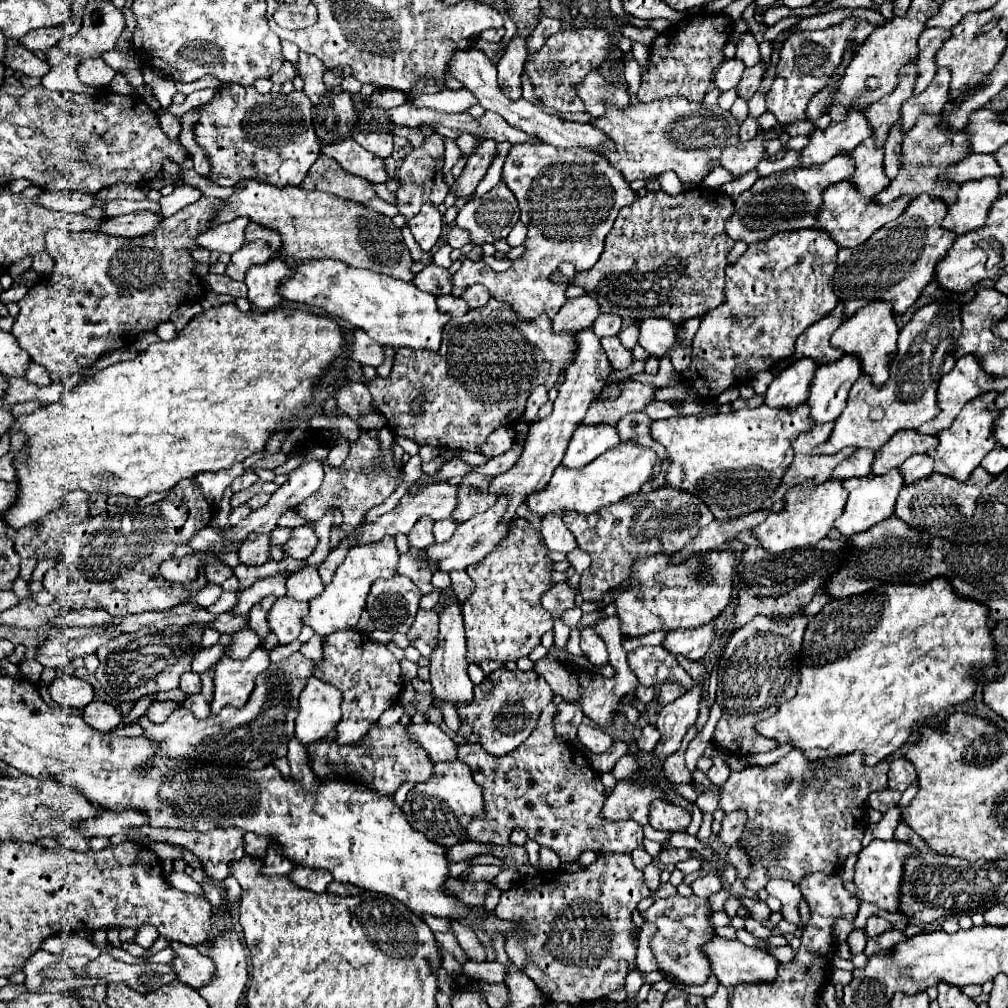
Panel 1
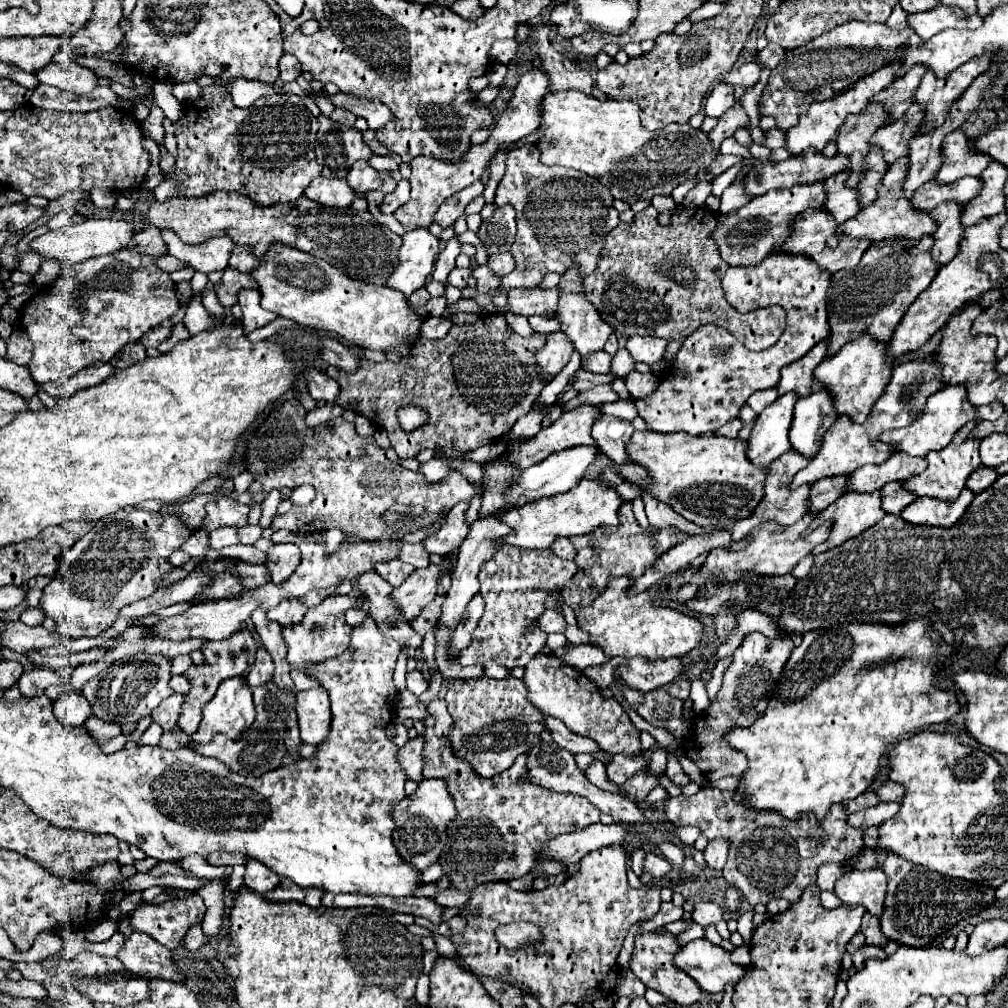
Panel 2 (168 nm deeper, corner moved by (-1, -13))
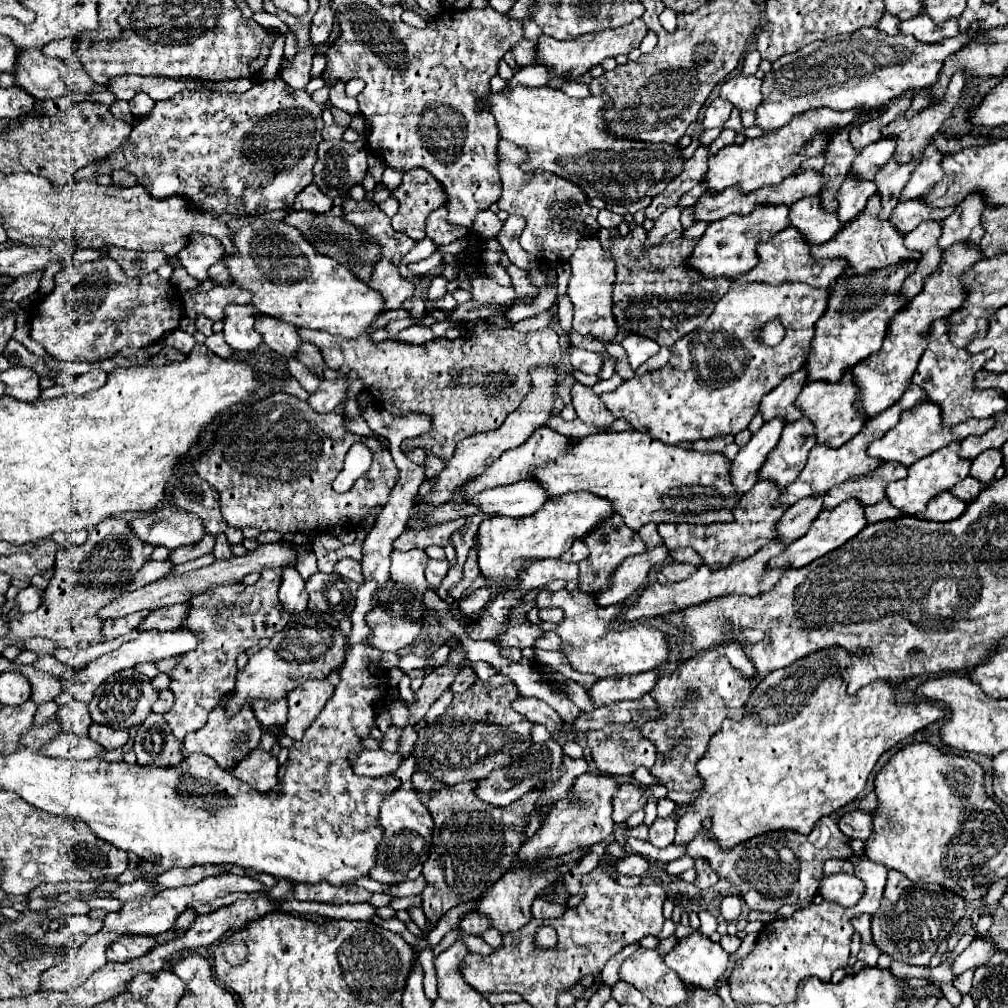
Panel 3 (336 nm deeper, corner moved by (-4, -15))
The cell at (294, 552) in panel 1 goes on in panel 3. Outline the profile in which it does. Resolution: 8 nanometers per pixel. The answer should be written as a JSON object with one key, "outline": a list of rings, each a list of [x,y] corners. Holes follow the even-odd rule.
{"outline":[[[271,568],[261,572],[261,580],[245,586],[241,582],[209,588],[201,596],[191,596],[187,600],[187,620],[183,628],[191,628],[199,636],[199,644],[193,652],[181,656],[177,666],[169,672],[169,690],[175,696],[173,708],[165,714],[175,738],[183,740],[185,734],[203,728],[209,712],[219,704],[223,694],[229,694],[235,686],[235,658],[241,652],[253,648],[261,638],[269,638],[283,630],[295,612],[285,612],[279,604],[277,590],[281,584],[283,568]]]}

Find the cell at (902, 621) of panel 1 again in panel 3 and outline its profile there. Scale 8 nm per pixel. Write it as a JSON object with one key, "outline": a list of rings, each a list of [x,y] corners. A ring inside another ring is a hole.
{"outline":[[[829,648],[813,652],[759,680],[745,704],[745,716],[739,722],[725,720],[721,730],[711,736],[707,752],[697,764],[703,788],[699,796],[687,804],[685,814],[677,816],[677,836],[673,844],[687,846],[695,836],[705,834],[717,842],[719,848],[731,850],[737,844],[775,830],[793,830],[807,836],[821,816],[837,812],[859,796],[883,752],[945,716],[943,710],[931,704],[895,704],[895,686],[889,682],[873,682],[855,696],[849,696],[841,678],[841,670],[849,664],[851,656],[847,652]],[[705,818],[711,820],[709,828],[703,826]]]}

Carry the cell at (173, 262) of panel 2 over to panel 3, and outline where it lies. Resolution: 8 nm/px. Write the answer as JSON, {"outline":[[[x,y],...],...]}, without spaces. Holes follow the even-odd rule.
{"outline":[[[107,246],[107,252],[121,266],[121,270],[131,278],[149,274],[167,262],[167,256],[163,256],[163,252],[131,252],[131,250],[111,248],[111,246]]]}

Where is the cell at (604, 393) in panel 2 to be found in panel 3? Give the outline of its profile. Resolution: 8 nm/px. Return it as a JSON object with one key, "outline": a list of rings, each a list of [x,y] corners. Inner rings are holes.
{"outline":[[[745,284],[731,288],[717,304],[707,322],[695,332],[679,338],[671,346],[669,362],[643,376],[635,376],[623,382],[617,390],[601,394],[607,410],[617,419],[629,422],[633,430],[647,432],[655,440],[665,444],[691,444],[697,440],[709,440],[721,434],[737,434],[745,430],[751,418],[757,414],[759,400],[769,394],[783,378],[803,368],[805,358],[811,350],[811,340],[815,334],[815,322],[823,316],[827,308],[827,288],[809,288],[807,284]],[[769,320],[781,320],[785,328],[785,338],[777,346],[759,344],[757,332],[761,324]]]}

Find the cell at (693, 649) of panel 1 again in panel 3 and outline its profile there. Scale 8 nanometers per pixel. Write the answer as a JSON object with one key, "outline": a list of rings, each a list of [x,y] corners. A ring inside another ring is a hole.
{"outline":[[[643,672],[639,676],[613,676],[605,680],[597,680],[593,688],[587,690],[593,706],[607,706],[619,700],[639,700],[643,694],[651,692],[657,684],[657,672]]]}

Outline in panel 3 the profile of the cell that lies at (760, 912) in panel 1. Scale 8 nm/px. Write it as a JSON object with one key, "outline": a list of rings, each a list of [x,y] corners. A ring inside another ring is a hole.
{"outline":[[[865,854],[859,856],[859,864],[856,864],[854,874],[865,885],[863,898],[851,906],[841,908],[839,904],[823,902],[819,906],[809,904],[803,910],[797,910],[791,918],[777,918],[769,924],[765,924],[759,932],[759,940],[755,948],[739,960],[727,982],[731,988],[731,996],[735,1004],[787,1004],[795,1000],[795,992],[801,980],[809,976],[819,976],[821,980],[831,980],[831,974],[837,968],[845,968],[849,960],[849,944],[853,936],[853,928],[849,920],[863,912],[875,912],[879,908],[885,880],[887,880],[887,868],[883,864],[871,862]]]}

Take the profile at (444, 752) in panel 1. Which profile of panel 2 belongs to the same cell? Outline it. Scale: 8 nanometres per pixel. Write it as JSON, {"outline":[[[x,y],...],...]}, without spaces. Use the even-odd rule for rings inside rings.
{"outline":[[[416,736],[406,746],[402,746],[400,752],[398,752],[400,766],[406,770],[408,778],[414,780],[414,782],[422,782],[424,780],[424,776],[422,776],[422,770],[424,770],[424,756],[422,756],[424,742],[426,742],[426,738]]]}

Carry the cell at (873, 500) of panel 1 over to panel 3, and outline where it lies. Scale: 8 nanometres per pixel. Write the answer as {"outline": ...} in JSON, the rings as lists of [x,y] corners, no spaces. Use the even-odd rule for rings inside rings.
{"outline":[[[847,500],[843,504],[839,504],[835,510],[831,512],[819,512],[819,516],[815,518],[815,522],[811,524],[809,532],[805,536],[801,536],[799,540],[795,540],[793,544],[789,544],[777,558],[777,568],[803,568],[807,564],[811,564],[813,560],[817,560],[819,556],[839,548],[843,542],[851,540],[859,530],[863,530],[867,526],[867,520],[863,516],[863,506],[857,500]]]}

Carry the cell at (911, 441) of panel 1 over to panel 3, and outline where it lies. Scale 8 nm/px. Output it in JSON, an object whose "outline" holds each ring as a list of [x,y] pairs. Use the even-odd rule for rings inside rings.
{"outline":[[[883,462],[879,468],[875,468],[875,472],[867,474],[867,476],[851,478],[851,480],[831,488],[831,492],[827,492],[827,496],[823,498],[823,502],[825,502],[823,510],[831,510],[849,498],[859,500],[863,506],[877,504],[885,498],[885,486],[889,482],[901,480],[905,476],[907,476],[907,468],[903,468],[903,464]]]}

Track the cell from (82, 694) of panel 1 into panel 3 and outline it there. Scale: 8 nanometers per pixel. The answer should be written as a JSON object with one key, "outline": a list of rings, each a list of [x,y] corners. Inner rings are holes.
{"outline":[[[71,700],[65,706],[59,706],[59,724],[63,732],[73,732],[77,736],[87,736],[89,726],[91,726],[91,716],[89,710],[83,702]]]}

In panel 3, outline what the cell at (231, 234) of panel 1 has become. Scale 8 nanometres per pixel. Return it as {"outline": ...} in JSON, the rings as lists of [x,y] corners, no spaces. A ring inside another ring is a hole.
{"outline":[[[191,236],[191,240],[187,242],[187,248],[183,248],[177,258],[181,260],[183,268],[197,278],[199,282],[207,280],[207,270],[209,266],[215,264],[215,260],[221,260],[223,256],[223,246],[219,244],[219,240],[215,240],[213,236]]]}

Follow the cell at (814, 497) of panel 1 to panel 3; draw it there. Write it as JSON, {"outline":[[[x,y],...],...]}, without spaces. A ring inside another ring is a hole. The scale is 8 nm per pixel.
{"outline":[[[775,540],[775,542],[769,542],[767,546],[763,546],[755,556],[751,558],[745,558],[745,560],[735,560],[731,566],[719,570],[719,572],[713,572],[709,570],[707,566],[699,566],[695,574],[691,574],[689,578],[681,580],[681,582],[671,582],[671,584],[659,584],[659,582],[653,582],[649,584],[639,600],[629,606],[623,614],[621,614],[621,622],[633,622],[637,618],[643,618],[643,616],[661,616],[661,614],[673,614],[673,612],[679,612],[679,610],[685,610],[689,606],[695,606],[695,604],[701,604],[701,602],[707,602],[711,598],[717,598],[717,596],[725,596],[725,594],[745,594],[745,596],[757,596],[757,594],[763,594],[767,590],[771,590],[783,570],[775,568],[775,570],[767,570],[767,562],[781,554],[785,550],[785,546]]]}

